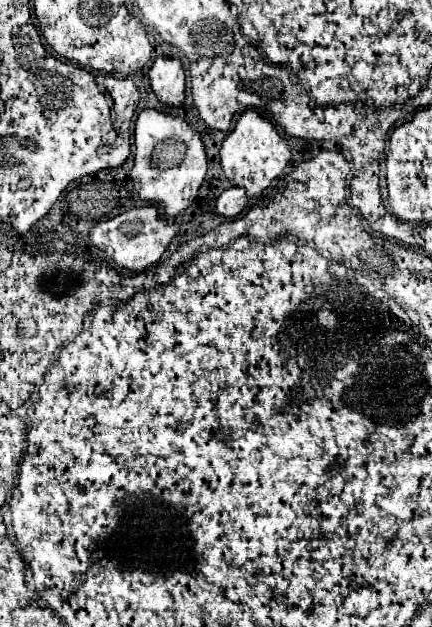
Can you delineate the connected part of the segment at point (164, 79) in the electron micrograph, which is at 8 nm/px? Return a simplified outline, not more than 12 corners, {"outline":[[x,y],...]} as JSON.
{"outline":[[159,55],[149,69],[151,89],[169,107],[185,99],[177,57]]}

